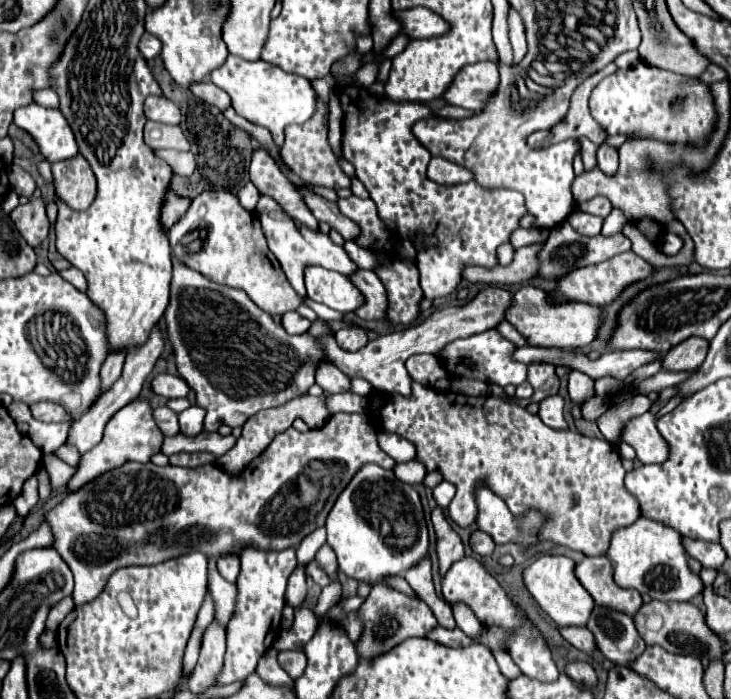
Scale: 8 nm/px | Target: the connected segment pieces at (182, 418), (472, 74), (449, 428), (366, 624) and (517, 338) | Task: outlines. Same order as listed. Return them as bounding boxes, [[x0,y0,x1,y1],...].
[[178,405,206,437],[444,63,500,111],[382,383,640,557],[356,585,438,661],[496,321,526,347]]

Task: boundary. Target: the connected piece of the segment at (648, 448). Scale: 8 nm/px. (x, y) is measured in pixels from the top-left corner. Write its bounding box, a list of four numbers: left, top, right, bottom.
[622,411,670,463]

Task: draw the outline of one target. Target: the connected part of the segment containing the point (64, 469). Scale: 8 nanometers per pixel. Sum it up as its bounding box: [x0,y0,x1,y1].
[44,453,76,489]

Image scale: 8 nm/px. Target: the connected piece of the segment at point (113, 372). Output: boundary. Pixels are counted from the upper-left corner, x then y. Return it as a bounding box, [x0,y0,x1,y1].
[100,349,126,391]

